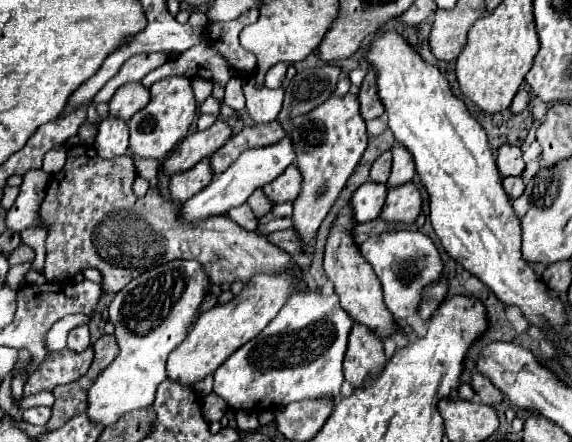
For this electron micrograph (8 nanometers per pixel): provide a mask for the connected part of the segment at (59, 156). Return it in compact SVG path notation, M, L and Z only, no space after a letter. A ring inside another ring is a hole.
M62 144L62 146L54 146L52 150L46 152L42 170L44 170L46 174L56 174L56 172L62 170L64 160L66 160L66 146L64 146L64 144Z

